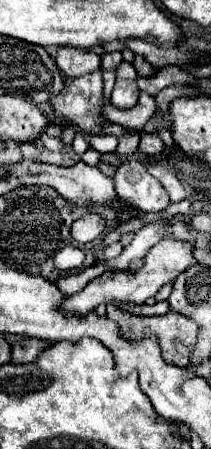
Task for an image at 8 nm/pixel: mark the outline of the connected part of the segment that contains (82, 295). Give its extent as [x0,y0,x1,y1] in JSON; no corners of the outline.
[61,239,193,315]

